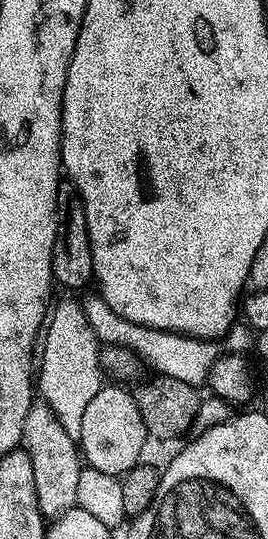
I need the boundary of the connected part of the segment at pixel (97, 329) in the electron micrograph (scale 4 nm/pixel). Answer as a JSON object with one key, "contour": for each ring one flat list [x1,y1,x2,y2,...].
{"contour":[[92,294,80,301,82,310,90,322,98,341,105,346,120,346,134,352,138,360,153,367,154,373,179,378,179,382,187,382,201,386,209,379,213,363,223,355,223,349,217,340,201,340,197,336,184,336,182,332,164,332,158,328,139,326,135,322,127,322,127,318,119,318,111,306,101,295]]}

